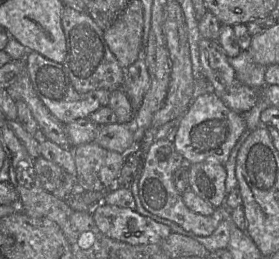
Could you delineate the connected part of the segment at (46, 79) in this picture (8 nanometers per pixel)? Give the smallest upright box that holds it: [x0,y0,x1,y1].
[25,51,110,124]

